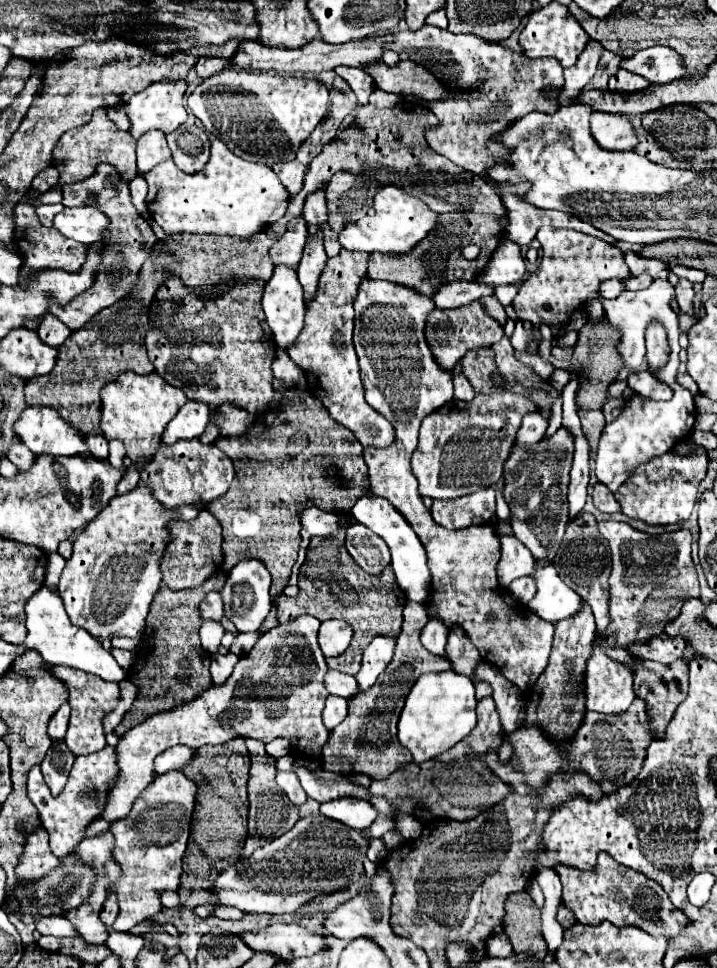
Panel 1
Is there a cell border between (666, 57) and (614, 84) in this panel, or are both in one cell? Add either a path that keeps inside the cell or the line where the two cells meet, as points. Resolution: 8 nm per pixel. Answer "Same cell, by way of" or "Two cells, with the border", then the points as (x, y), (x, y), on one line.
Two cells, with the border (620, 68), (623, 68), (628, 72), (631, 71), (631, 73), (636, 73), (637, 75), (641, 75), (641, 77), (647, 79), (648, 84)

